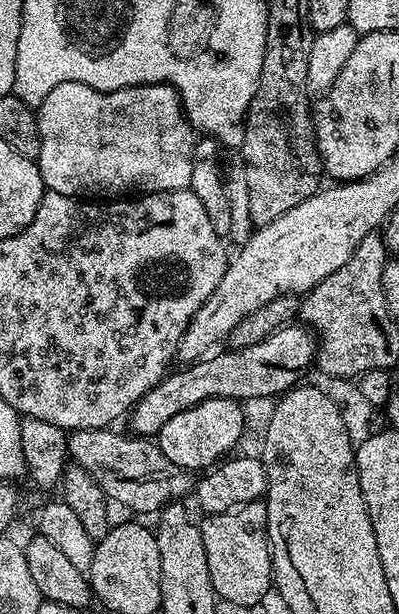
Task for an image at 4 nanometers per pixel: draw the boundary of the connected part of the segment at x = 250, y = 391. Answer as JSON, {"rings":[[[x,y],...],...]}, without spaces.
{"rings":[[[305,326],[294,327],[276,330],[276,334],[264,338],[264,342],[256,342],[256,346],[219,351],[209,358],[179,367],[179,372],[171,371],[163,376],[162,381],[148,390],[148,394],[140,397],[130,409],[129,431],[136,437],[157,437],[168,418],[176,418],[180,410],[188,410],[208,398],[247,402],[246,400],[266,400],[269,396],[277,398],[282,393],[289,392],[301,381],[298,379],[305,374],[306,367],[309,364],[311,367],[316,360],[316,337],[313,331]]]}

